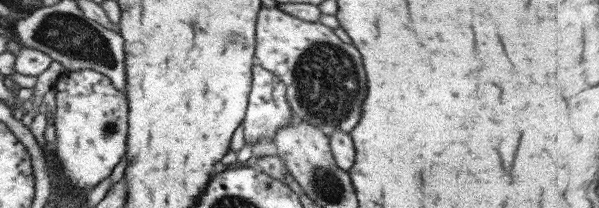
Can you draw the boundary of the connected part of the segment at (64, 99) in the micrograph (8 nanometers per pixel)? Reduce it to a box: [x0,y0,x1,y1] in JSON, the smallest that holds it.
[54,69,128,191]

